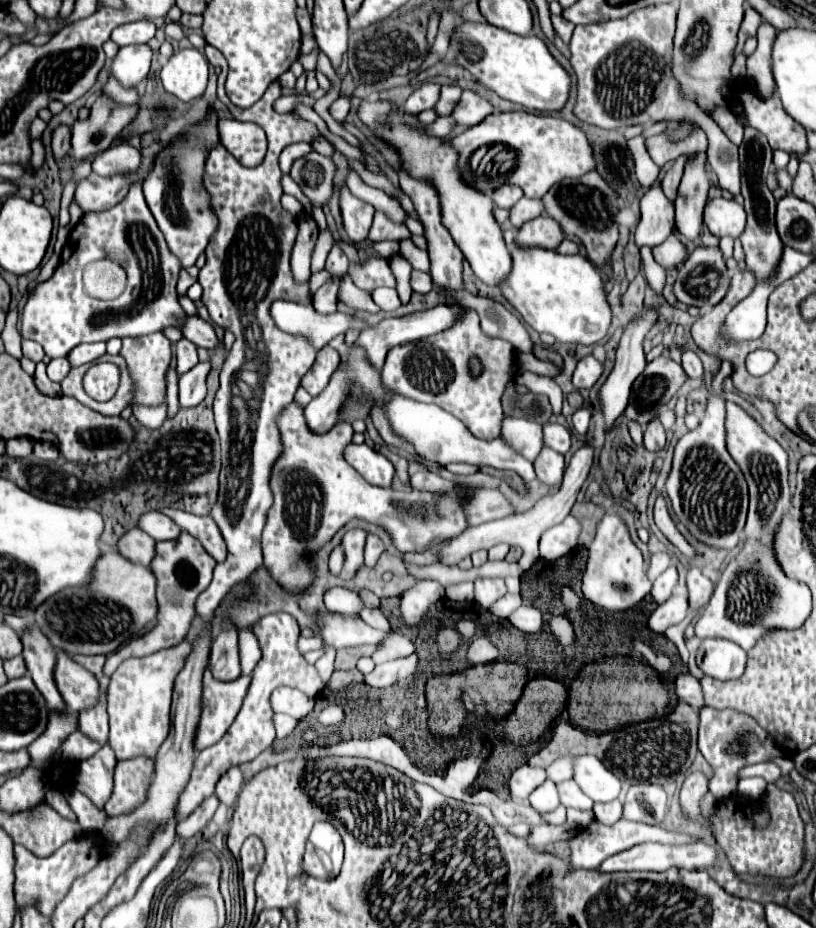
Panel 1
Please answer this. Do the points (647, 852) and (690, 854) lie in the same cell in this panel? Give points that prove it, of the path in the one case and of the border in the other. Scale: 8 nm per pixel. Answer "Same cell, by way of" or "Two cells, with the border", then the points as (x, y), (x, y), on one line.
Same cell, by way of (669, 861)

